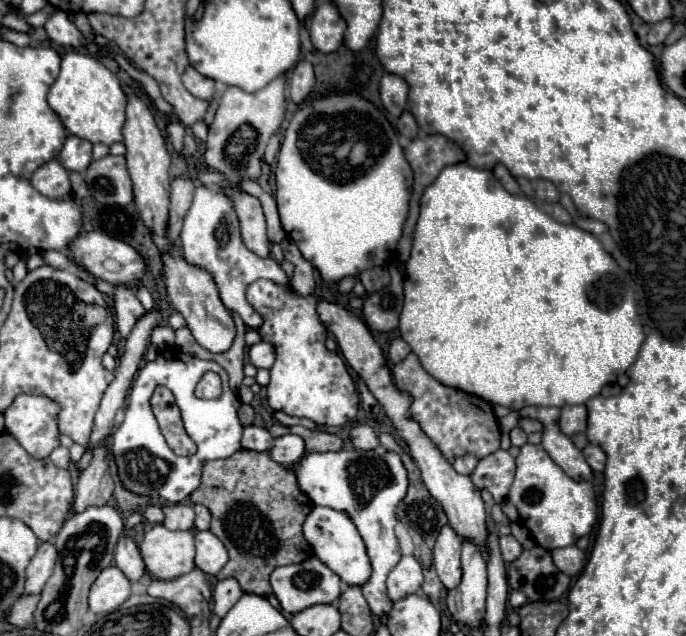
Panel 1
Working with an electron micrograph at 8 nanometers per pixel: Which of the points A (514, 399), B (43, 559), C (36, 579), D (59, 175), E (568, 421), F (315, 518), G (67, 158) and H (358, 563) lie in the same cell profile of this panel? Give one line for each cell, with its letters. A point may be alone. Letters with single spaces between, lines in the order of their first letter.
A
B C
D
E
F H
G

